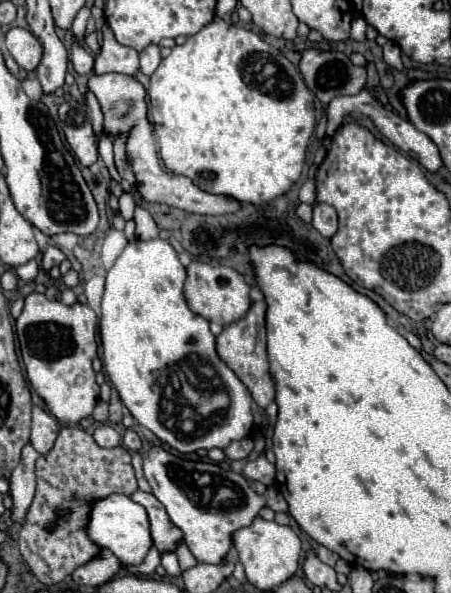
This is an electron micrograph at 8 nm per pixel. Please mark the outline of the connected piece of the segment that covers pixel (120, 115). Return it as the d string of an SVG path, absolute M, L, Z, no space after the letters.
M108 73L108 75L90 75L88 89L94 91L94 95L100 101L102 113L104 113L104 129L110 135L118 135L124 131L130 131L130 139L126 143L126 157L136 173L136 185L138 193L146 203L166 203L172 207L178 207L182 211L190 213L202 213L202 215L222 215L222 213L234 213L242 207L240 201L234 201L234 197L222 197L214 193L206 193L198 189L188 177L182 175L170 175L168 171L162 171L158 153L156 153L156 141L152 135L152 125L146 117L146 103L144 103L144 87L130 75L120 73Z

